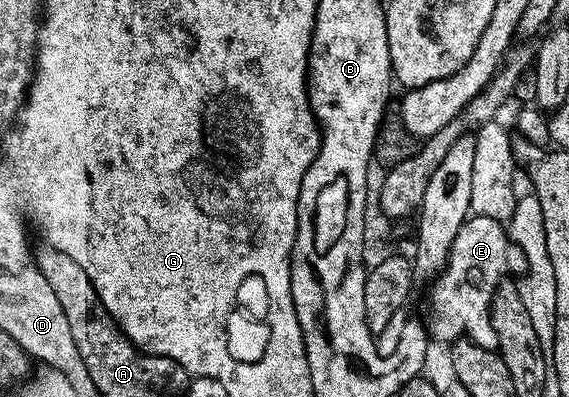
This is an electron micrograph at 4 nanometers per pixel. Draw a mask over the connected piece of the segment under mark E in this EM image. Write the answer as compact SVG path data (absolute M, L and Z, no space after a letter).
M472 214L461 225L451 246L451 256L447 258L446 268L438 279L447 283L447 279L455 279L455 271L463 271L463 283L467 283L467 291L471 291L471 295L467 295L467 311L471 311L471 315L479 315L479 319L471 319L471 315L467 315L467 323L425 323L434 342L436 339L439 343L450 345L456 339L464 338L459 327L467 327L466 338L490 351L498 348L497 333L491 324L491 298L497 285L505 279L503 270L507 267L507 247L509 248L509 235L502 222Z

